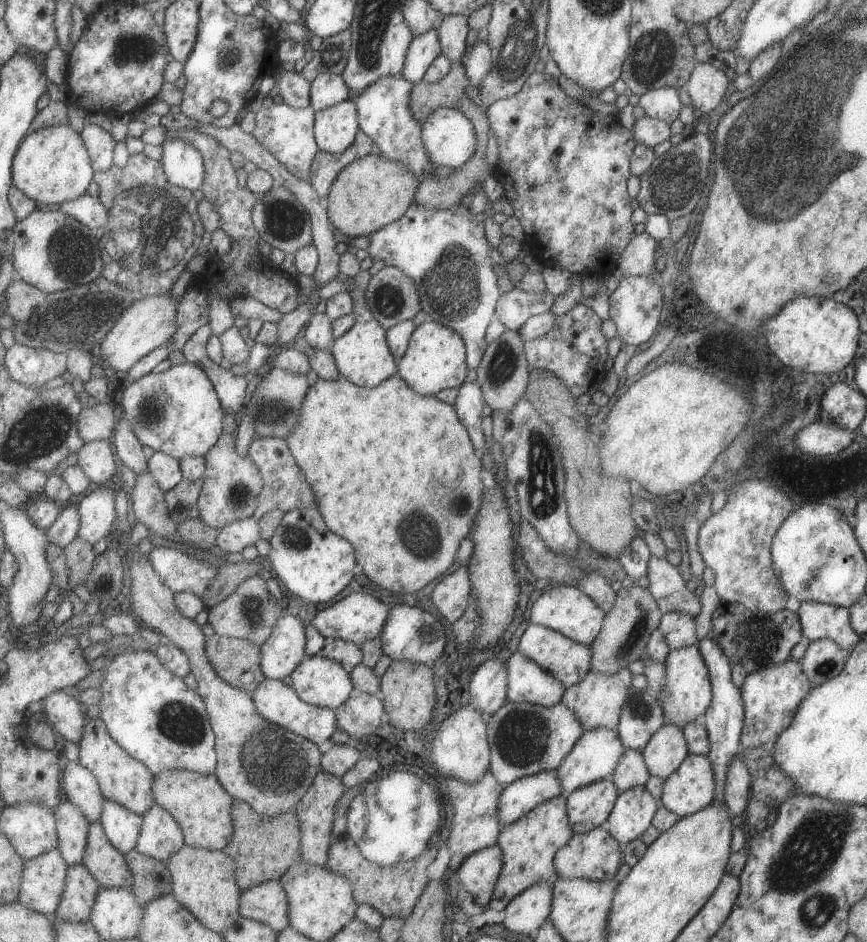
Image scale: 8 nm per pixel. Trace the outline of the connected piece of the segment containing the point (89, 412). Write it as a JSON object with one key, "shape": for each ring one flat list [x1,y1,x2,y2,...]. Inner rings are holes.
{"shape":[[100,403,95,407,85,407,80,416,80,433,86,443,111,438,115,428,115,414,112,404]]}

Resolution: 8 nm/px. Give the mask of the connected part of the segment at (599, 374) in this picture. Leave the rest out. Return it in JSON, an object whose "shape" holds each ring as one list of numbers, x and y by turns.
{"shape":[[581,303,564,315,555,316,555,324,547,334,534,339,522,339,524,357,529,367,554,374,574,397,592,395,606,376,603,364,608,358,607,340,600,329,601,321,590,307]]}

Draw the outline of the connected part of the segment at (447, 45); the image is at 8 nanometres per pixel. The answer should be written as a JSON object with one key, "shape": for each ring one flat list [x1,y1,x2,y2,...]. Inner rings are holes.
{"shape":[[447,15,437,27,442,44,442,54,452,62,461,61,469,40,469,17,467,15]]}

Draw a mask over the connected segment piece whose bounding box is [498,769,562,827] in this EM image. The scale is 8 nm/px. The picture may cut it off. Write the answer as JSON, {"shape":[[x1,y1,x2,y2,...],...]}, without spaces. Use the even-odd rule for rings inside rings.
{"shape":[[556,769,515,779,503,787,498,800,498,819,501,827,527,815,541,802,562,795]]}

